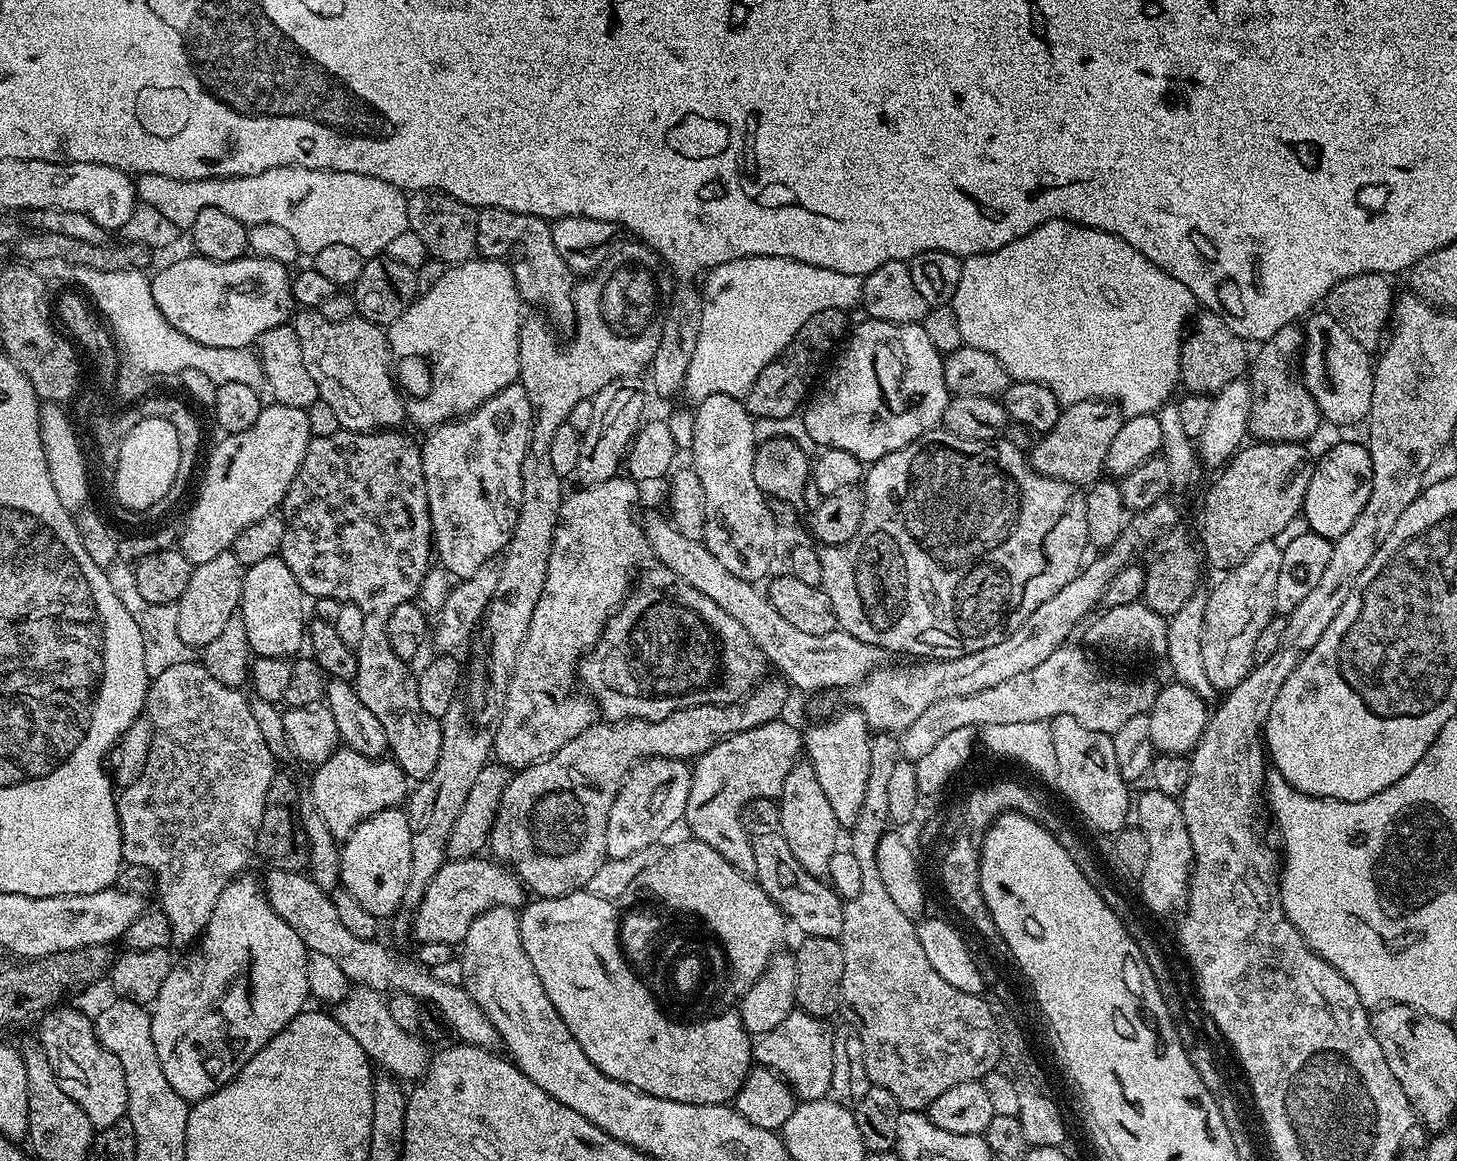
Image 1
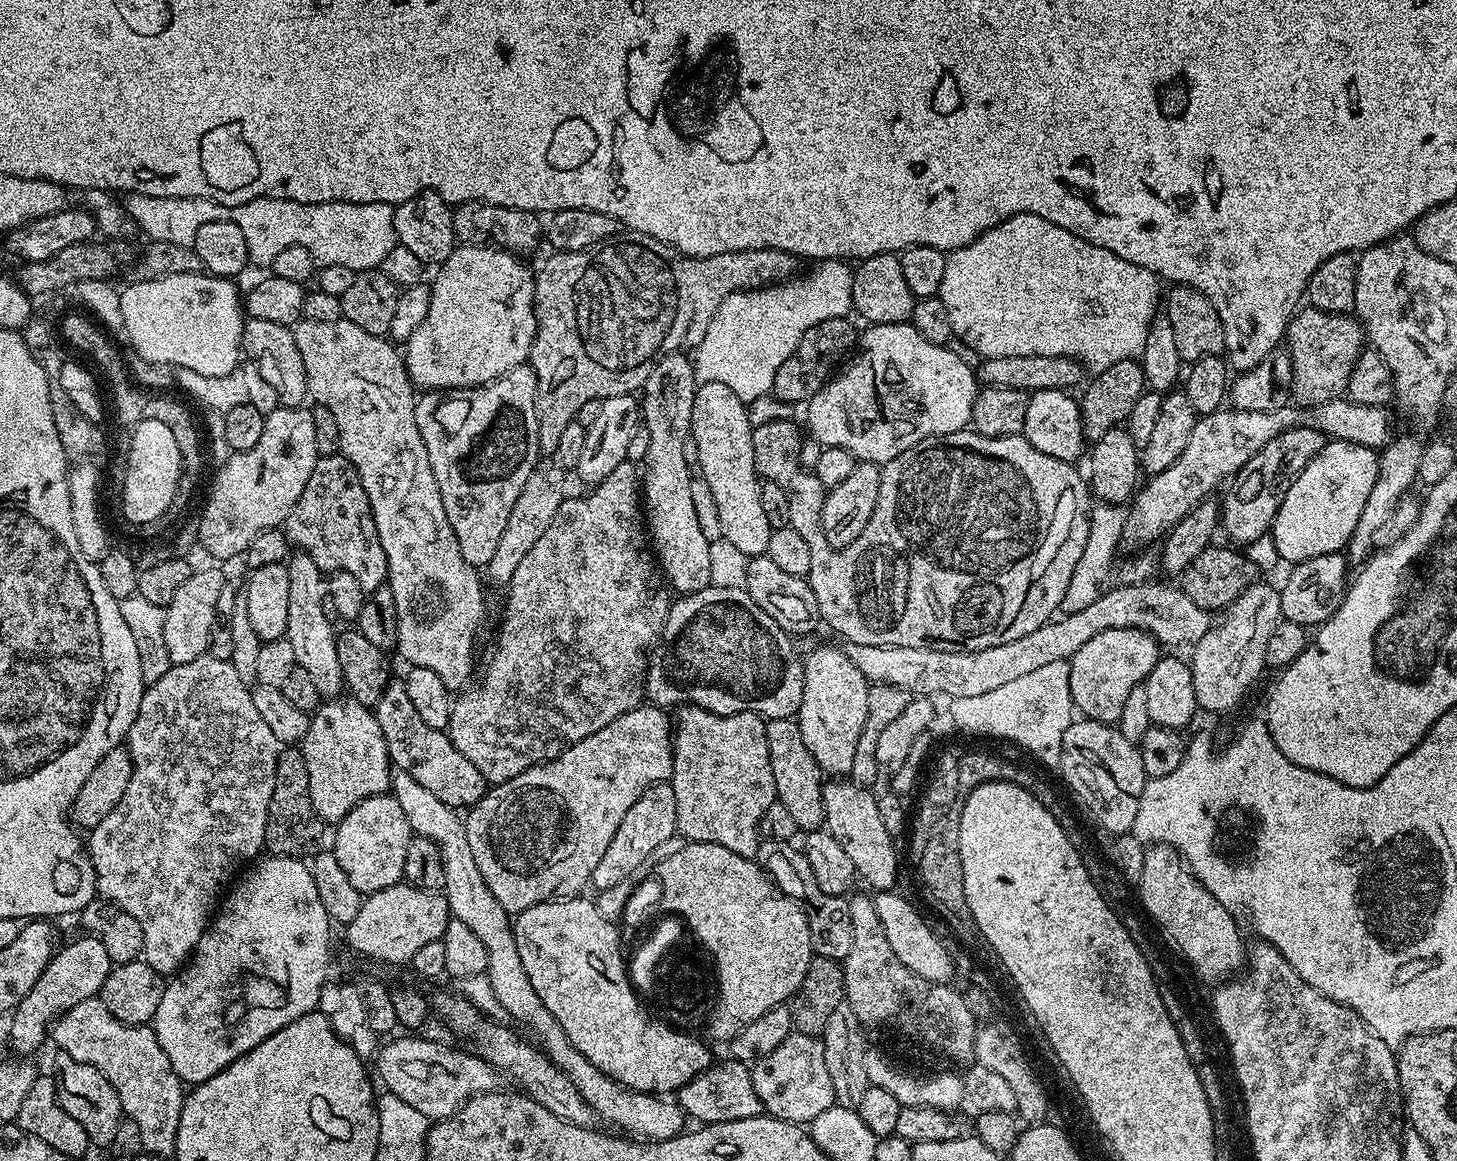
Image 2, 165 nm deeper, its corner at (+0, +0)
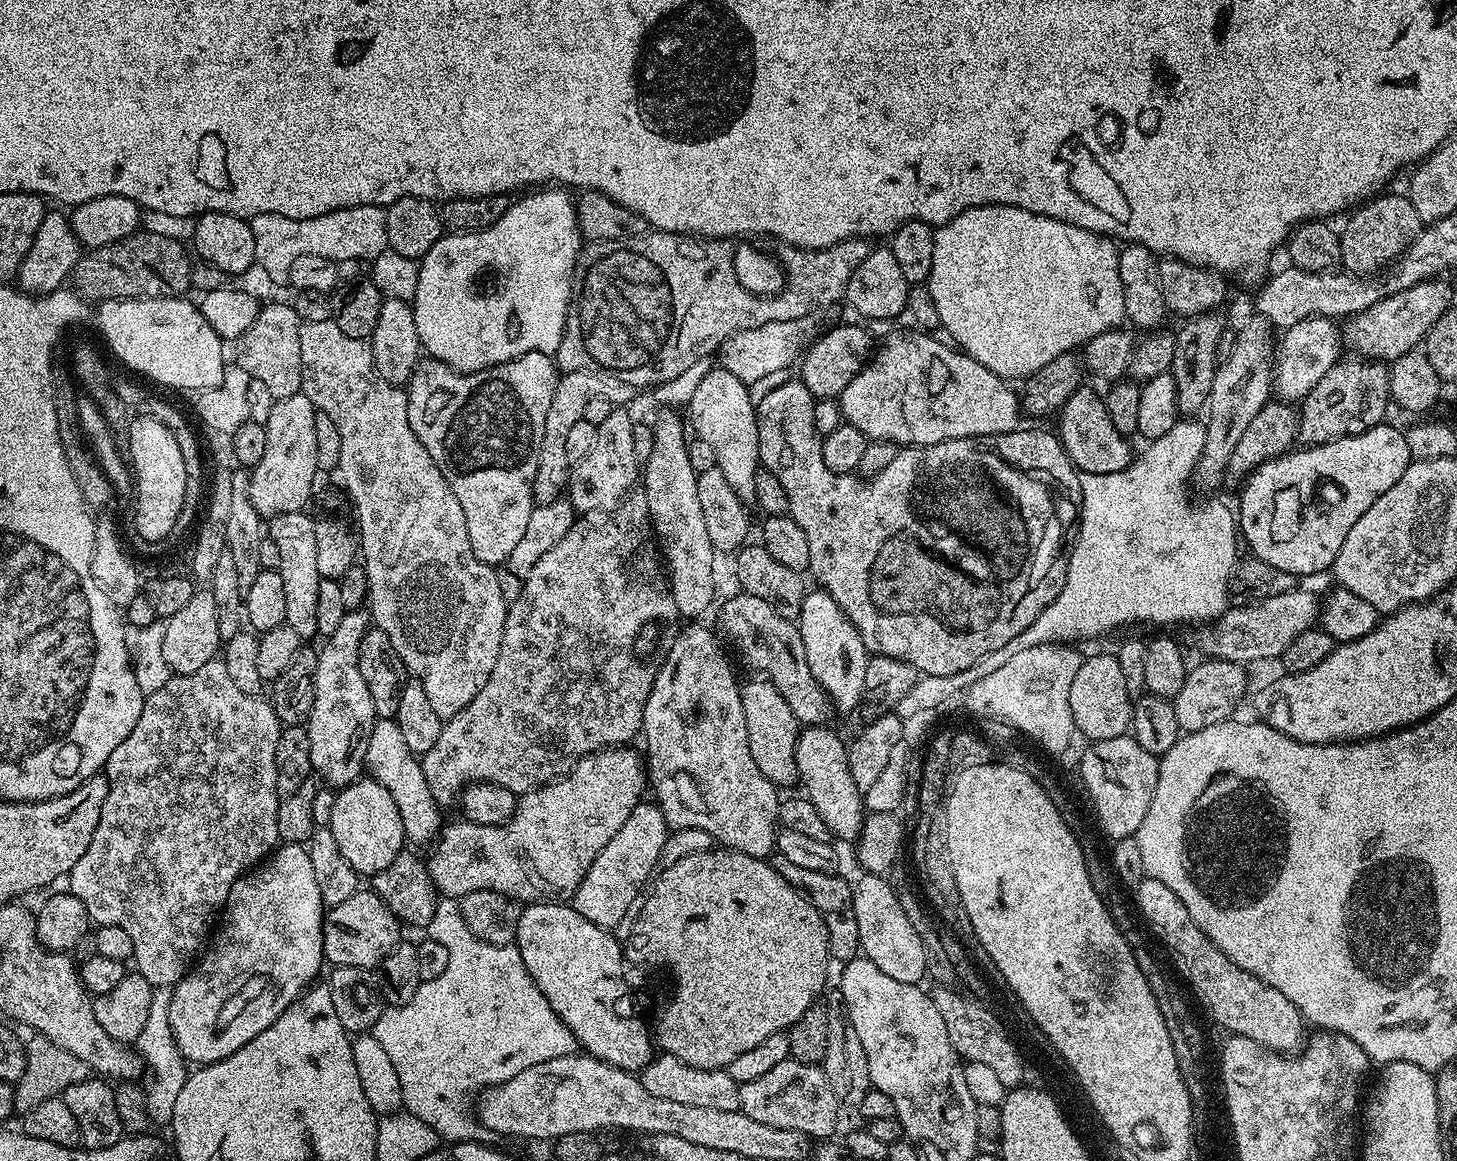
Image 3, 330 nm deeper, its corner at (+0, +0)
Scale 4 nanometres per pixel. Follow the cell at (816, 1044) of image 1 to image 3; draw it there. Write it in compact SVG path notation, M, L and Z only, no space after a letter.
M789 1058L778 1062L778 1066L762 1074L762 1078L740 1085L739 1111L754 1118L754 1122L766 1122L766 1126L798 1130L809 1138L828 1138L840 1120L842 1105L834 1090L830 1090L830 1082L821 1065L803 1064Z

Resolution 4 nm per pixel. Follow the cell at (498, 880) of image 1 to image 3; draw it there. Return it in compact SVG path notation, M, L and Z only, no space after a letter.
M358 890L346 898L346 902L338 902L338 906L328 908L324 917L324 959L329 965L337 964L340 968L372 968L380 966L384 959L401 942L402 925L391 910L371 890Z

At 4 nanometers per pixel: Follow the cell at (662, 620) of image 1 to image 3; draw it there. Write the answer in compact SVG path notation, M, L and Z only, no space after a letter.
M735 594L736 596L732 596L728 601L725 602L724 605L720 608L720 628L722 631L728 635L728 640L730 643L736 647L736 652L741 656L742 659L745 660L746 663L749 664L752 668L757 668L757 673L763 674L767 679L771 680L773 684L775 684L776 689L782 694L782 698L786 698L786 706L790 706L790 710L794 710L794 714L796 715L796 719L800 721L801 725L804 726L824 726L829 723L827 712L830 712L830 701L827 696L825 696L824 691L822 690L822 686L818 686L816 684L816 679L814 678L814 674L810 674L810 666L806 662L806 650L802 646L802 638L800 637L799 627L793 621L787 620L786 618L782 618L777 614L775 610L773 610L769 604L766 602L762 602L762 598L754 598L753 596L745 596L743 594Z

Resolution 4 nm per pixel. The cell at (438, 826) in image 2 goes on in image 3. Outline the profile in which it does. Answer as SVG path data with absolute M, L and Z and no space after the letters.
M377 719L368 739L364 762L367 775L386 786L386 790L390 790L390 798L394 798L394 806L398 806L398 818L402 818L404 839L409 845L424 844L428 839L429 843L440 835L441 805L436 803L434 794L430 794L430 786L426 782L426 774L422 770L417 753L412 752L410 746L406 746L402 730L398 730L395 719Z

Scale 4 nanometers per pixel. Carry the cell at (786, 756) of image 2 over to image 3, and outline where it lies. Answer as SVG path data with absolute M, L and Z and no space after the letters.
M767 678L743 681L740 684L742 714L746 714L746 738L750 742L750 754L754 754L754 763L770 783L777 789L785 790L798 780L796 771L796 743L802 731L802 725L796 719L794 710L786 706L786 698Z

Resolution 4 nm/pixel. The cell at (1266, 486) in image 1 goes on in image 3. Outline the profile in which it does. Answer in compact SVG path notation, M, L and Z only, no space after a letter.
M1367 358L1351 359L1337 360L1330 371L1322 374L1322 382L1318 382L1318 386L1314 386L1314 390L1310 390L1310 394L1304 396L1298 408L1300 425L1296 427L1296 435L1301 445L1325 444L1326 442L1334 442L1343 436L1357 436L1370 430L1376 424L1385 423L1387 416L1384 415L1388 412L1388 404L1390 405L1389 365L1379 360Z

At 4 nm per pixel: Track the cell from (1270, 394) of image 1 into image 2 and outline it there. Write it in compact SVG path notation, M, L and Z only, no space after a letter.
M1301 307L1289 320L1286 333L1292 357L1291 395L1295 403L1303 406L1341 399L1347 393L1352 366L1358 362L1362 351L1360 340L1362 344L1362 325L1355 315Z

